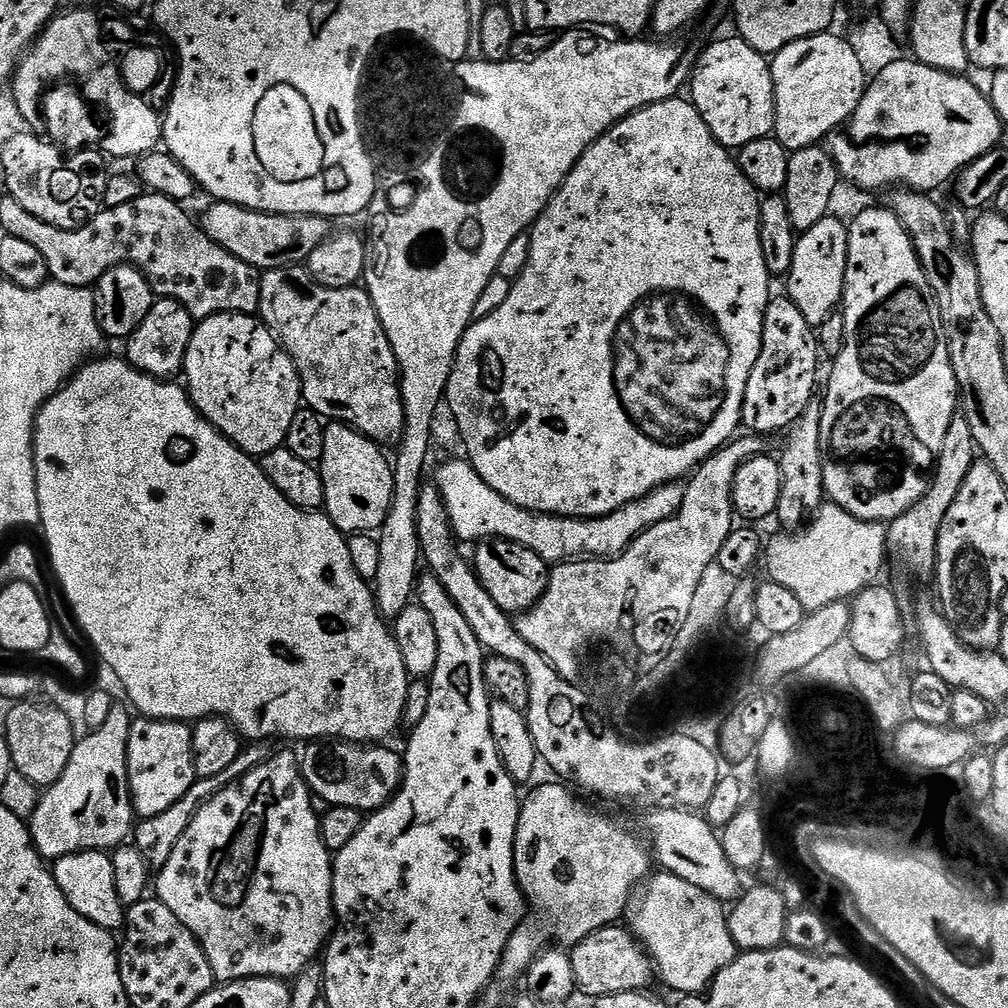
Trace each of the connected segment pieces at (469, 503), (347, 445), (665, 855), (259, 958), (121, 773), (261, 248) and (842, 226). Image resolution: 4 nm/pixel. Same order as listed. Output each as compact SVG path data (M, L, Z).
M466 458L446 461L437 470L434 483L436 489L440 491L442 498L446 502L446 510L452 523L452 531L455 532L457 540L461 542L467 542L467 540L472 540L471 542L479 542L481 540L509 540L510 542L518 542L522 546L526 546L526 550L534 550L534 554L541 556L550 566L563 564L577 558L619 556L620 553L625 552L637 536L644 533L650 526L675 516L676 511L680 508L682 499L681 489L675 483L671 483L664 485L663 488L656 489L655 492L645 496L644 499L633 500L632 503L619 508L617 512L611 512L605 516L585 518L582 516L555 516L545 512L531 512L522 506L514 506L514 502L502 498L502 494L498 494L498 490L491 488L482 478L482 474L478 474L478 470L474 470L474 466Z
M329 423L324 433L326 443L318 465L324 487L323 511L342 533L375 533L386 522L394 495L393 465L384 457L385 449L349 424Z
M657 808L649 811L647 816L648 832L652 835L651 847L663 871L682 878L682 882L690 882L690 886L698 886L698 890L706 890L706 894L721 902L735 902L740 899L741 873L730 862L730 858L726 858L724 842L717 829L699 811Z
M292 752L269 755L264 763L203 804L190 826L186 826L186 834L178 838L170 862L159 869L160 877L154 880L155 895L198 938L217 981L275 976L288 982L325 951L334 931L334 856L326 842L322 842L320 816L312 803L312 789L304 781L297 753L296 756Z
M113 703L110 718L102 726L91 729L89 736L80 736L73 746L73 754L63 771L60 780L50 785L41 795L40 801L30 821L32 842L36 851L45 861L55 862L75 852L102 852L115 850L133 835L134 813L132 811L131 788L127 774L127 743L134 719L133 713L123 703Z
M237 204L209 205L204 217L198 220L204 233L222 250L257 270L303 265L330 234L329 221L322 216L276 216L273 212L255 212Z
M835 214L822 218L810 230L799 233L794 262L790 266L786 283L788 299L802 310L802 318L813 326L819 326L830 318L830 314L841 307L846 282L846 262L848 261L848 224L840 221Z

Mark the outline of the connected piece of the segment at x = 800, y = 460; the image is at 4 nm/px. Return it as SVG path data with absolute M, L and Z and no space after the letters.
M814 398L806 406L806 410L802 410L802 414L793 422L792 427L787 429L786 437L788 441L784 444L784 453L779 453L780 469L784 477L782 478L782 490L778 498L778 508L776 511L776 519L785 527L788 532L799 531L807 525L807 522L819 511L826 502L826 493L824 491L824 446L820 442L822 434L822 414L824 413L823 403L819 399Z

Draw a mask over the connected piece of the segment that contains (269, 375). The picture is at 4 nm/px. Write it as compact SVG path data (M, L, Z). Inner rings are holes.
M223 312L220 316L199 321L186 350L182 376L188 379L186 391L200 415L209 420L226 439L233 440L243 452L259 458L270 454L270 450L284 447L290 421L302 407L300 375L288 352L263 320L256 316Z

